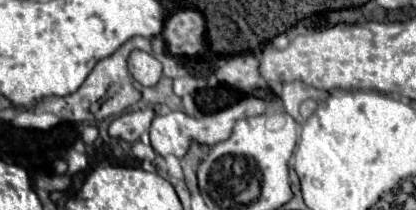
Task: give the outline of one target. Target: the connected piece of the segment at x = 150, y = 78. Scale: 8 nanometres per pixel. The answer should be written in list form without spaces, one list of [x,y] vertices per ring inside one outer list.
[[[133,51],[129,55],[129,73],[143,87],[155,87],[161,79],[161,63],[145,51]]]

